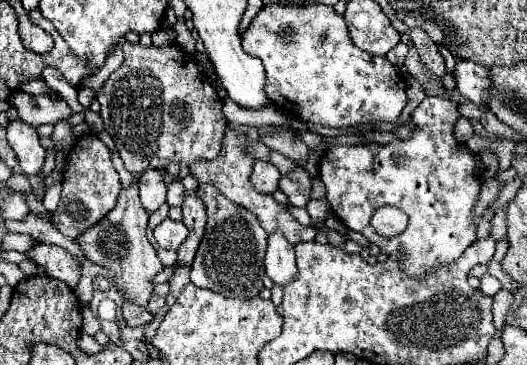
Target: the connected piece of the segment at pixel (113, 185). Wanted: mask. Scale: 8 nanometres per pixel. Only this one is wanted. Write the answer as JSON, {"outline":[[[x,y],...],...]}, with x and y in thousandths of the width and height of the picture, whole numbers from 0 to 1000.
{"outline":[[[167,362],[156,378],[148,378],[129,416],[125,433],[125,493],[118,504],[118,537],[106,581],[99,586],[99,614],[129,652],[144,652],[182,608],[190,608],[224,548],[224,532],[231,521],[224,471],[213,455],[209,411],[201,395],[178,367]]]}

